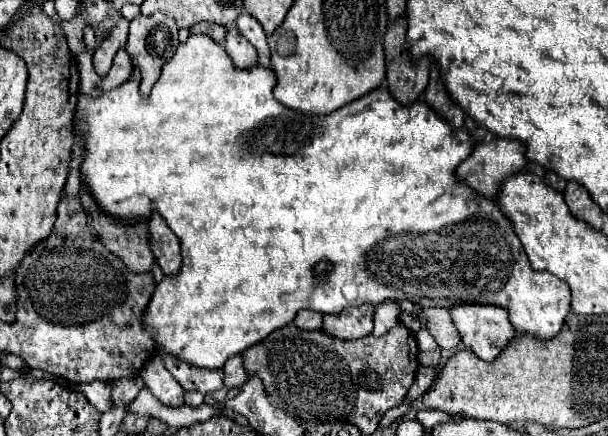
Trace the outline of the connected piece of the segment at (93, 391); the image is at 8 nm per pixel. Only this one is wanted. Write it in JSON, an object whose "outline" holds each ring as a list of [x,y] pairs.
{"outline":[[[87,383],[87,385],[75,385],[77,391],[81,391],[87,401],[101,413],[107,413],[111,409],[111,385],[109,383]]]}

